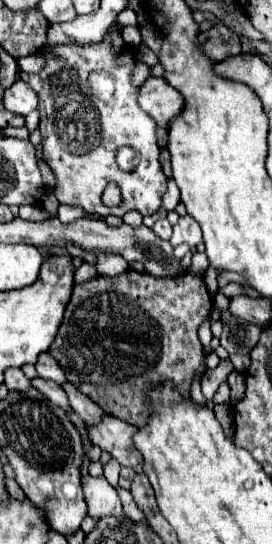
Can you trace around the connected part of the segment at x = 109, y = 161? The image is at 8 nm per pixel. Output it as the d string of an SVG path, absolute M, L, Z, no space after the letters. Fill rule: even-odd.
M111 27L105 35L105 39L99 45L57 45L57 47L45 47L45 67L43 71L31 75L31 73L19 73L23 81L27 81L37 97L39 97L39 113L41 113L41 135L43 135L43 161L53 169L57 177L55 197L59 203L81 207L87 213L95 213L101 217L117 215L123 217L127 211L139 211L141 215L153 215L161 207L161 197L167 191L167 177L159 163L159 147L155 129L157 123L139 107L137 93L139 89L131 83L131 69L135 63L133 49L127 47L127 43L121 39L121 33L117 27ZM89 73L105 73L107 81L111 85L107 87L89 87L87 77ZM119 147L131 147L139 153L139 167L135 171L121 171L115 163L115 153ZM107 183L117 183L123 195L123 205L119 207L105 207L101 201L101 193L107 187Z

